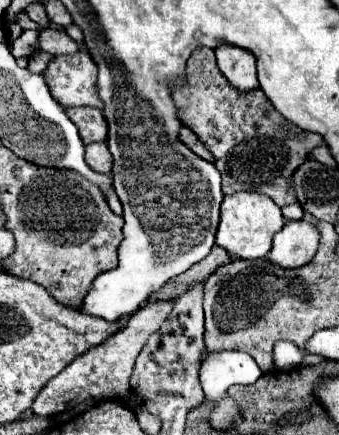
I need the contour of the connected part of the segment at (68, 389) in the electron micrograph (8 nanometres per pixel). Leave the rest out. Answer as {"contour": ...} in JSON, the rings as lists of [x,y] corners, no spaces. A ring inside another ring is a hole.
{"contour":[[[154,302],[154,304],[142,306],[136,314],[130,316],[126,328],[112,334],[102,344],[90,348],[86,354],[82,354],[72,364],[68,364],[56,378],[52,378],[52,382],[48,382],[44,390],[40,390],[40,394],[36,396],[32,404],[32,412],[40,418],[52,418],[72,410],[76,404],[88,398],[94,398],[98,402],[108,398],[126,400],[130,396],[130,374],[132,374],[134,362],[142,346],[146,344],[148,336],[156,332],[156,328],[160,328],[160,324],[166,320],[168,312],[172,310],[172,304],[174,302]]]}

